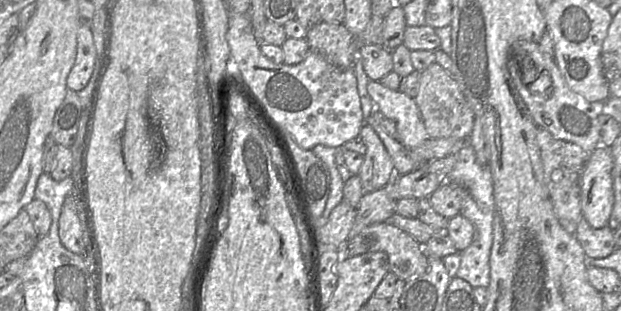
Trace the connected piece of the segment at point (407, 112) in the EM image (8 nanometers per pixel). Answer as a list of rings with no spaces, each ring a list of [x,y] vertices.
[[[372,81],[367,86],[376,109],[396,124],[400,142],[413,149],[429,139],[423,119],[415,100],[399,90],[392,90]]]

